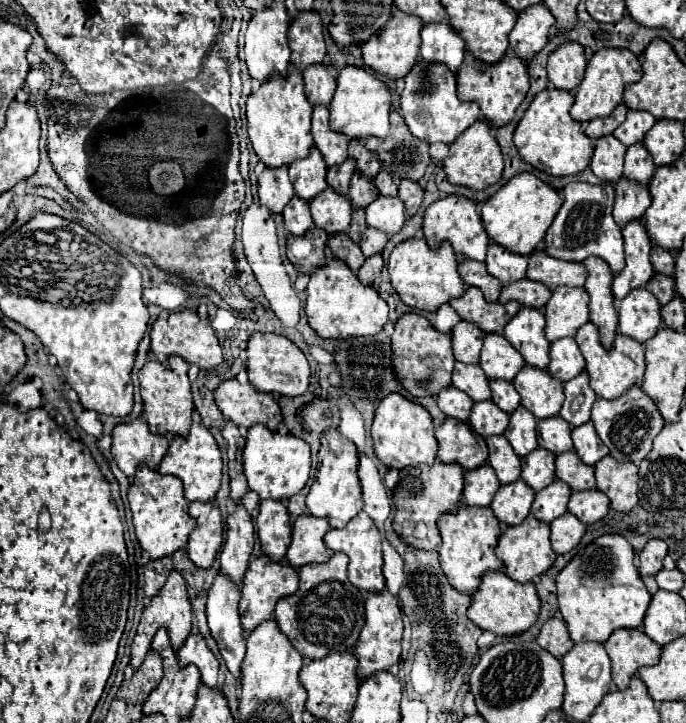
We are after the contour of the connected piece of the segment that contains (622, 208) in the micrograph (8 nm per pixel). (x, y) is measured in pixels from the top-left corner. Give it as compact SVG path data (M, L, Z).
M621 176L617 180L613 218L621 228L629 220L643 218L649 204L651 204L651 196L649 196L649 190L643 184L639 184L635 180L629 180L625 176Z

